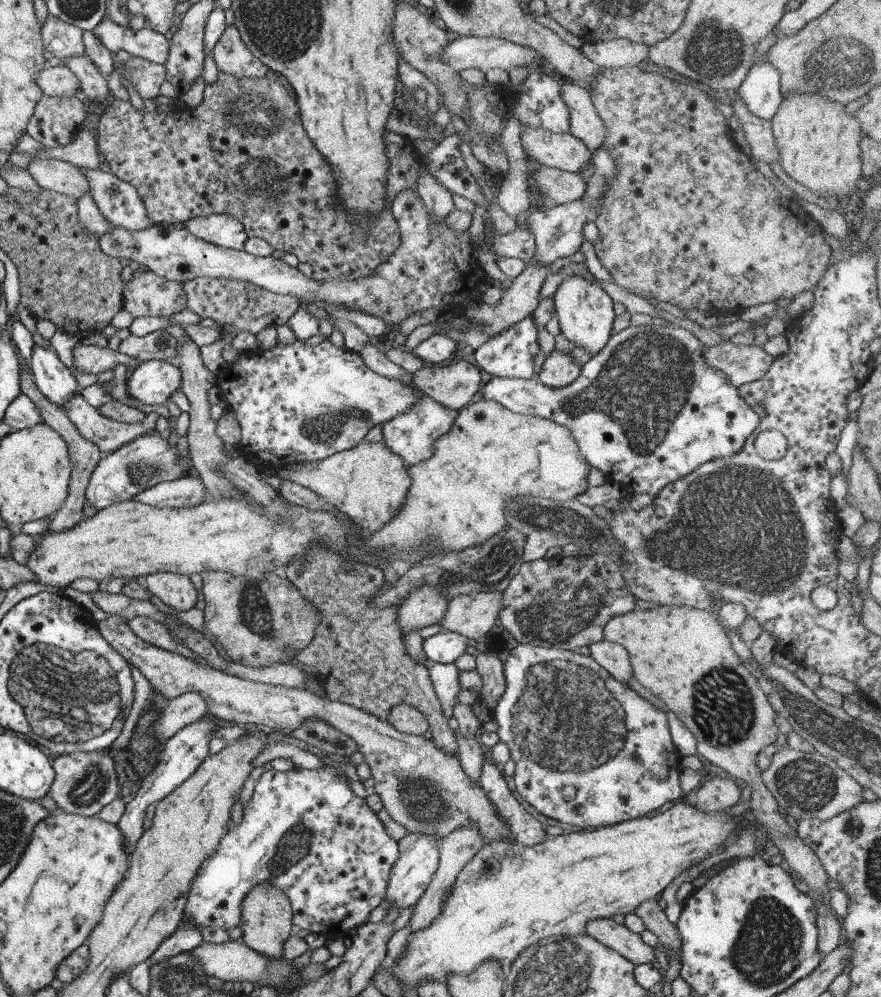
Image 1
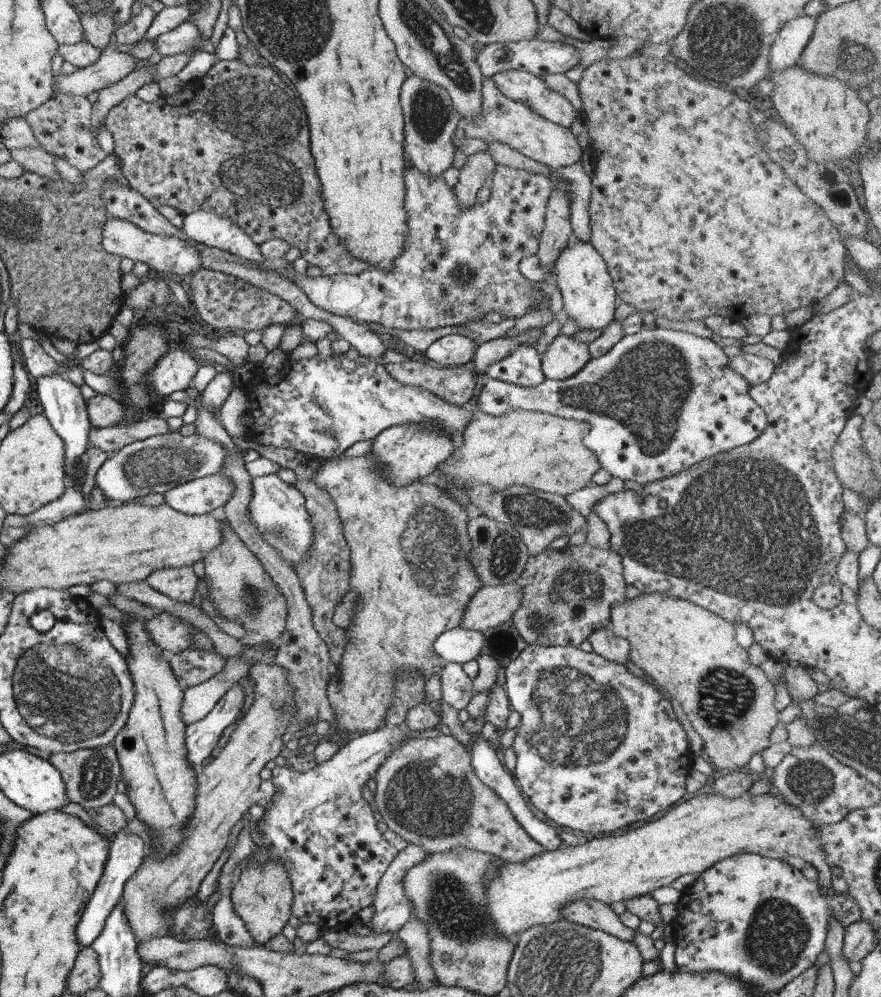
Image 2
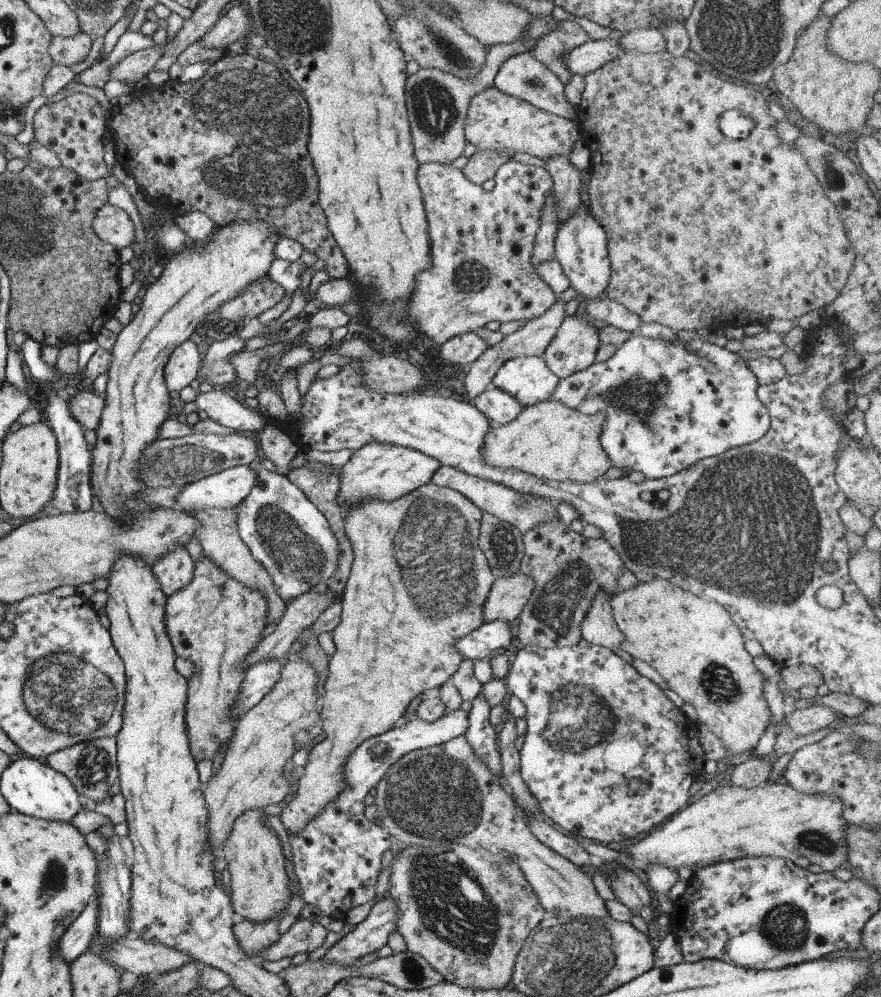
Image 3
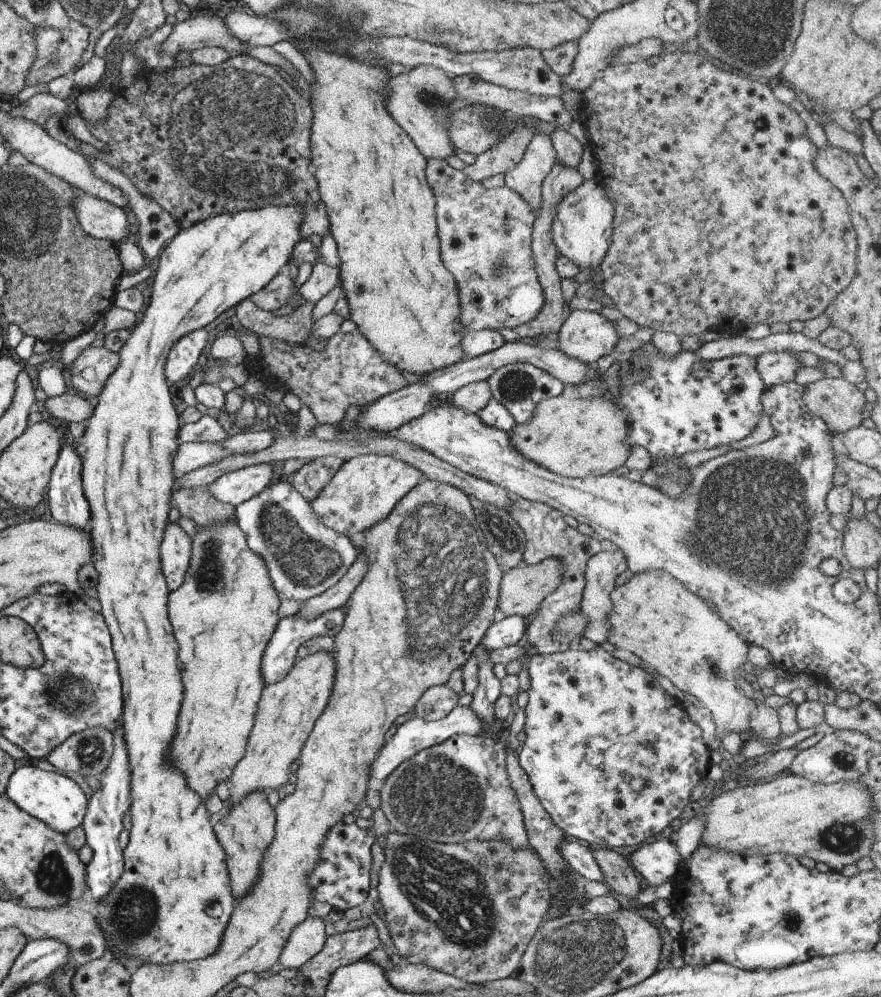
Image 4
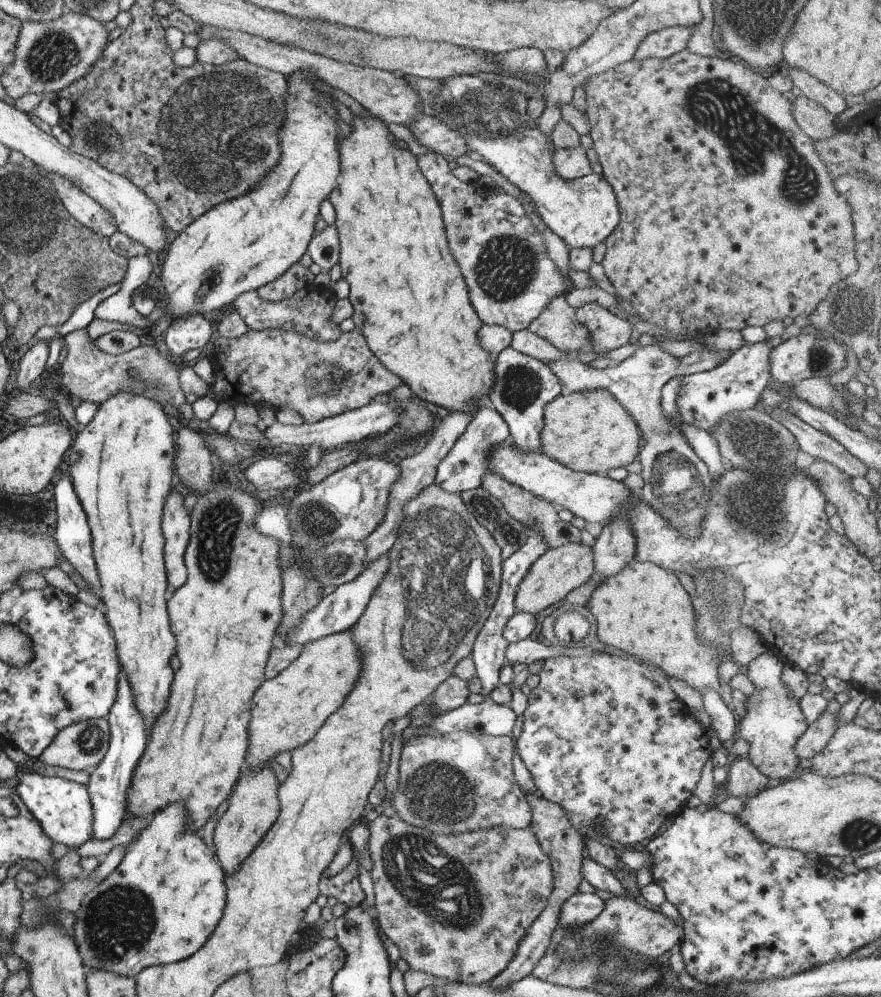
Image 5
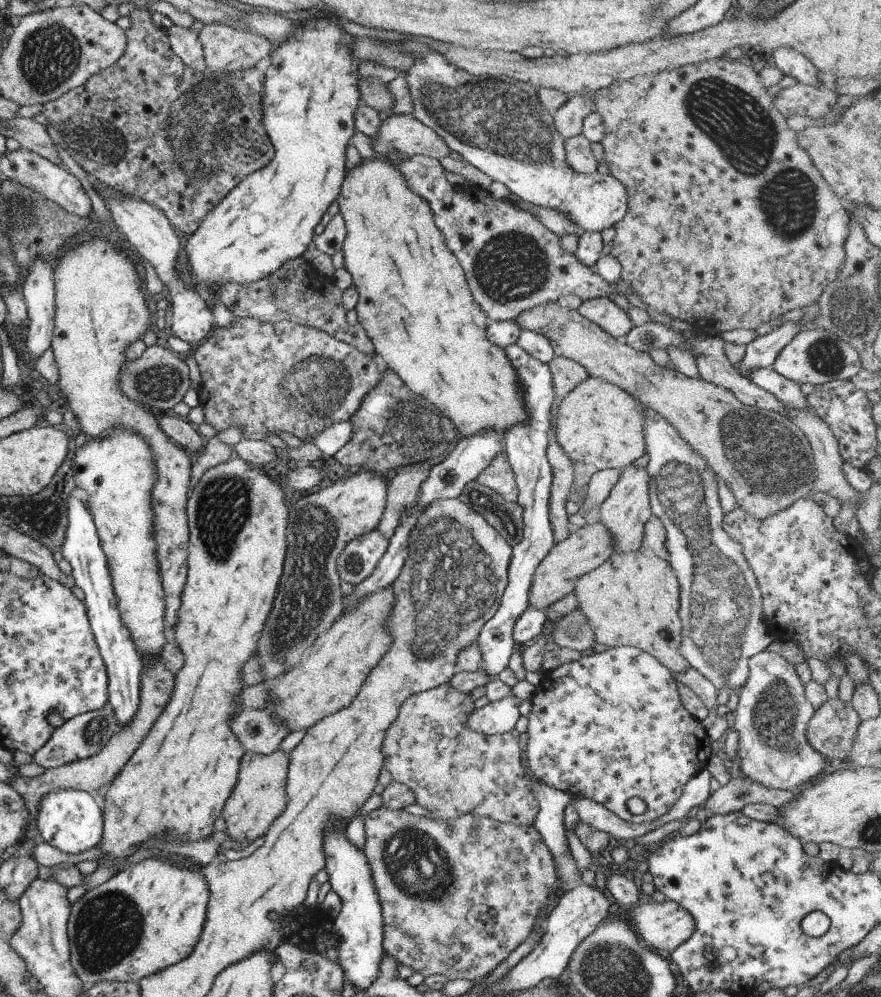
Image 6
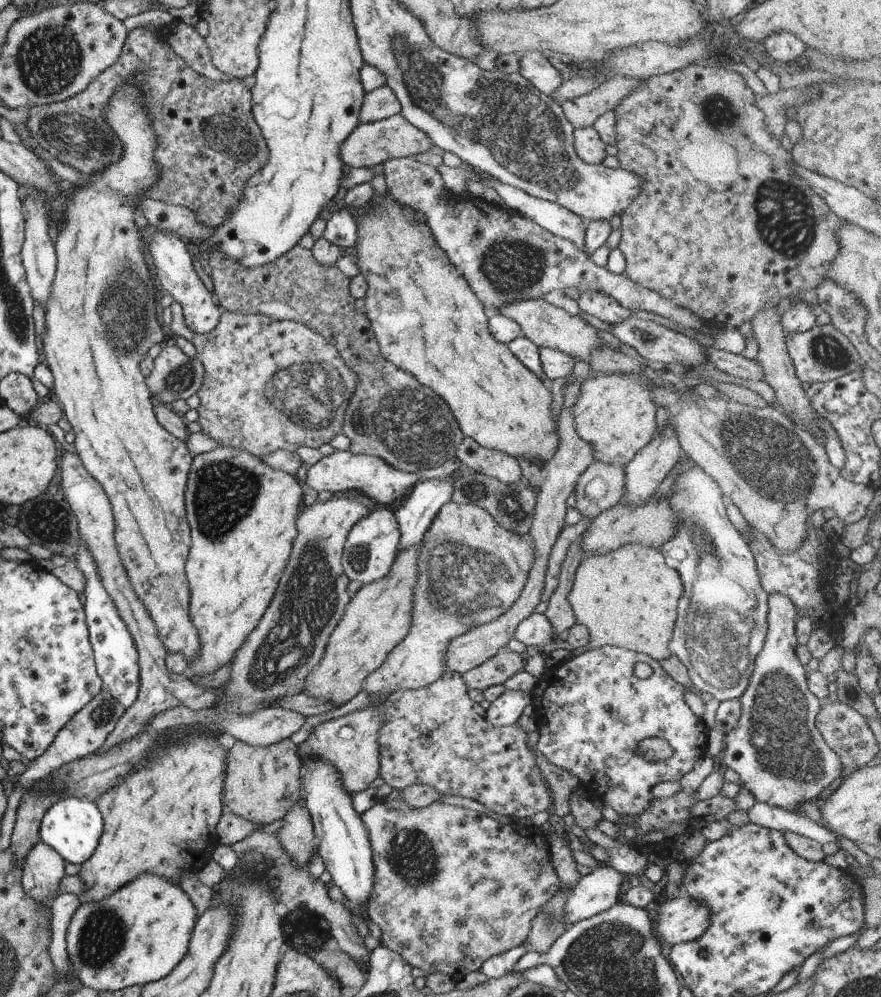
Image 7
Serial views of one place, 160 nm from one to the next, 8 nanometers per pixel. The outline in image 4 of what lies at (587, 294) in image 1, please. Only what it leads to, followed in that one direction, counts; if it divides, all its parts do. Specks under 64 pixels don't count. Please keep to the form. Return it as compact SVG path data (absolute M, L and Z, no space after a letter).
M596 177L583 180L581 184L571 189L571 192L568 192L560 201L557 201L554 206L554 215L550 224L550 235L558 254L574 262L580 270L587 268L587 266L592 266L590 270L593 274L594 265L599 267L605 251L609 248L613 217L614 206L604 193L603 187L597 183Z

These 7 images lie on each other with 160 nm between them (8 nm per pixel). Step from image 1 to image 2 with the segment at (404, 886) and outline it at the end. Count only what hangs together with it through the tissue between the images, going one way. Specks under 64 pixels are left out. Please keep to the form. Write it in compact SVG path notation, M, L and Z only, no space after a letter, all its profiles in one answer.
M408 843L389 863L389 866L385 869L385 872L383 872L374 890L371 906L374 911L369 924L365 925L371 928L372 936L383 934L383 932L389 932L389 934L393 935L407 922L409 915L412 914L412 908L410 900L405 896L404 890L402 889L402 878L406 875L407 870L414 867L419 861L427 858L430 853L431 852L427 851L426 848L423 849L417 844Z

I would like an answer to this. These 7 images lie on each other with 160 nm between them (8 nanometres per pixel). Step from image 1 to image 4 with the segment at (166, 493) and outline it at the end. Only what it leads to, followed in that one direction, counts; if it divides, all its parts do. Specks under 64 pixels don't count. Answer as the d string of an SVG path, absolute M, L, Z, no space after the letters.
M269 463L249 464L245 468L222 474L207 488L218 501L236 507L259 494L276 478L277 474Z

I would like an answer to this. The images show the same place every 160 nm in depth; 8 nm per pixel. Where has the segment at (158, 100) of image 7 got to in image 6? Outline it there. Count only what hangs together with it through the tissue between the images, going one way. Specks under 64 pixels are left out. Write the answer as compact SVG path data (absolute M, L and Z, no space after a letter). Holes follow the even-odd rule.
M133 9L129 15L131 27L124 31L126 45L123 54L111 66L100 70L97 74L91 75L80 87L68 90L63 96L54 101L46 102L42 105L40 113L45 117L44 127L53 144L57 144L61 150L65 150L88 174L89 179L93 178L127 197L145 201L157 207L167 217L173 228L177 228L181 234L190 235L199 226L205 214L218 202L221 202L225 195L234 186L237 186L237 183L242 178L245 178L253 171L259 170L259 168L263 168L271 160L271 156L273 156L272 144L268 140L260 121L262 113L260 106L262 72L259 71L259 66L251 66L250 69L244 71L230 73L209 71L207 68L203 72L190 71L189 67L170 49L166 31L151 23L150 15L145 9ZM175 114L177 114L177 132L181 132L179 142L175 142ZM109 132L115 132L121 138L117 138L117 136L109 138L107 136ZM221 132L223 132L223 136L221 136ZM237 132L241 134L241 138L237 138Z

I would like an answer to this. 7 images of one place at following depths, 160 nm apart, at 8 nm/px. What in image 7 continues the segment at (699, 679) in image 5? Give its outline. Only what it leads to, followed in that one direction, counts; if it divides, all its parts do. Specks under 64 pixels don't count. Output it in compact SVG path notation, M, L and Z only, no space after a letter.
M627 543L602 555L589 554L582 557L572 576L571 590L566 599L576 622L587 627L590 636L587 644L589 648L621 647L646 654L659 662L670 656L668 642L676 619L675 606L682 592L678 572L665 564L664 556L658 549Z

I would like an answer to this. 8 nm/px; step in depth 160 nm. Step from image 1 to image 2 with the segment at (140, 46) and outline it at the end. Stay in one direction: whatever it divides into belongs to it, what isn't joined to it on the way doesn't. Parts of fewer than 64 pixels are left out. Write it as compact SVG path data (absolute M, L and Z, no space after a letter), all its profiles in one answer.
M189 20L180 22L173 30L159 35L151 42L153 42L155 50L159 50L163 57L183 51L192 52L194 47L208 53L213 53L215 50L209 39L202 41L198 28Z

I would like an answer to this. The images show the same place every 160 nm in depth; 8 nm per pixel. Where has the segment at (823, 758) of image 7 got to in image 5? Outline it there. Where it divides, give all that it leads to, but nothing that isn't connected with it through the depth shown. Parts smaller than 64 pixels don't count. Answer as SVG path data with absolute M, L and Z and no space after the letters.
M770 650L759 654L757 658L751 660L748 664L748 676L750 681L755 683L752 693L757 694L757 698L752 700L750 704L745 704L747 707L746 715L739 722L739 736L749 744L749 751L745 756L772 783L787 779L787 776L790 774L797 774L805 768L805 764L793 752L795 742L807 729L805 718L803 718L803 714L799 710L798 702L789 694L789 690L785 690L785 688L775 684L779 681L779 676L784 665L782 660L778 659Z

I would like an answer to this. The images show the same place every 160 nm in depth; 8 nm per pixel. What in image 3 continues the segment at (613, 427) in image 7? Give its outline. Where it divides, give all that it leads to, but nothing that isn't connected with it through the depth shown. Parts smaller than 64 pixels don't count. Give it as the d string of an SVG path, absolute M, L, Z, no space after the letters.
M547 399L523 407L511 422L492 425L484 436L484 461L499 468L512 468L545 481L593 482L612 466L600 445L604 414L584 415L559 400Z

